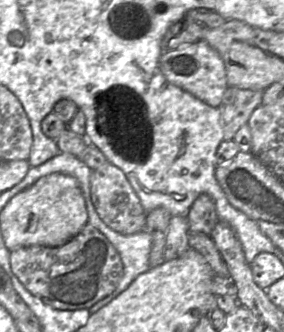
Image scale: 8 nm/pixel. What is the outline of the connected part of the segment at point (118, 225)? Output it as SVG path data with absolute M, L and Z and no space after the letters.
M107 161L90 175L90 197L101 220L111 229L130 235L146 230L147 212L121 169Z

